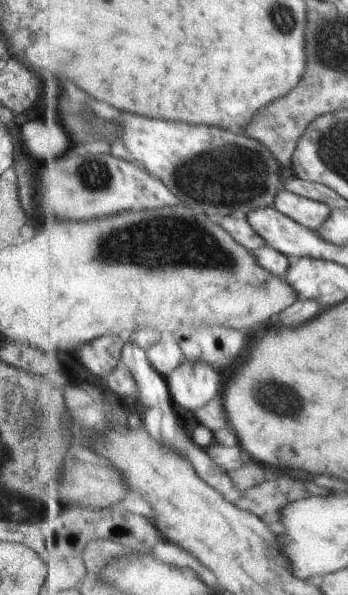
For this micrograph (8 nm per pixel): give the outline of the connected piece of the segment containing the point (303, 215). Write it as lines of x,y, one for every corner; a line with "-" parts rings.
283,189
276,197
275,208
296,223
315,232
322,229
332,212
325,203
299,197

